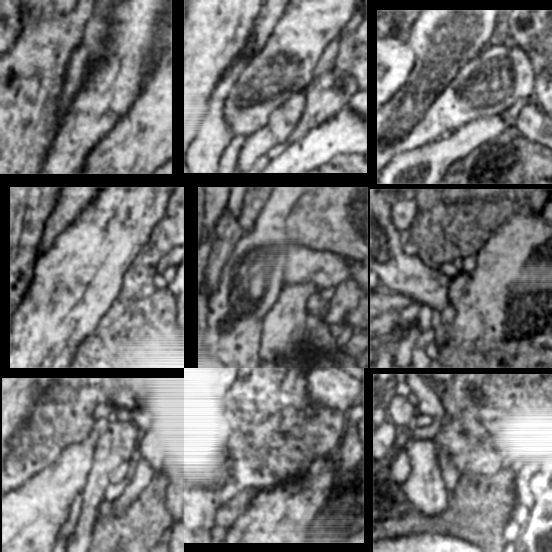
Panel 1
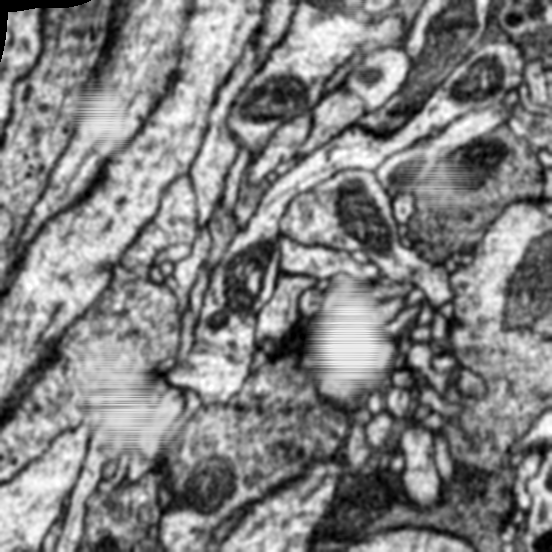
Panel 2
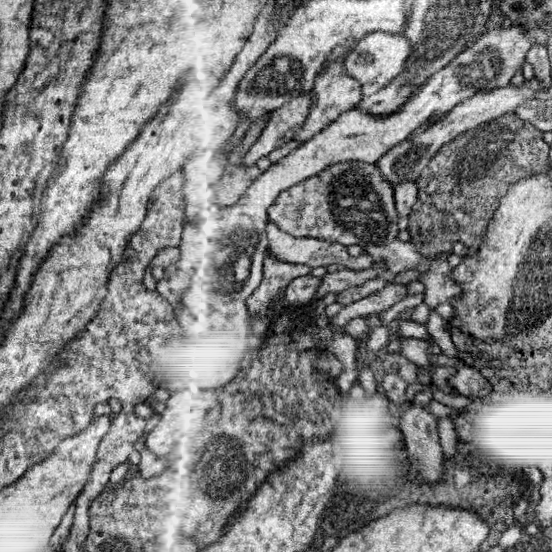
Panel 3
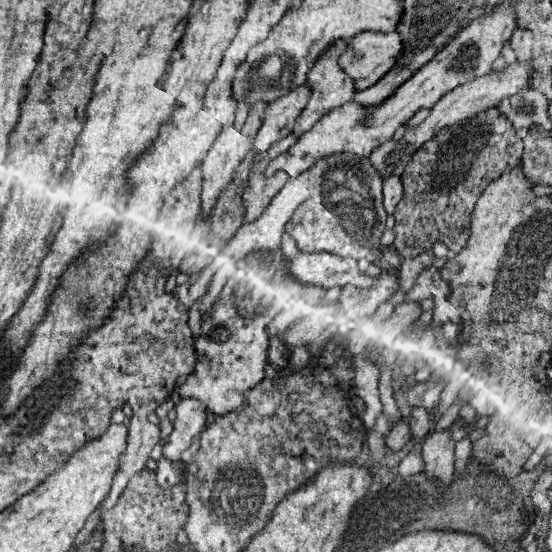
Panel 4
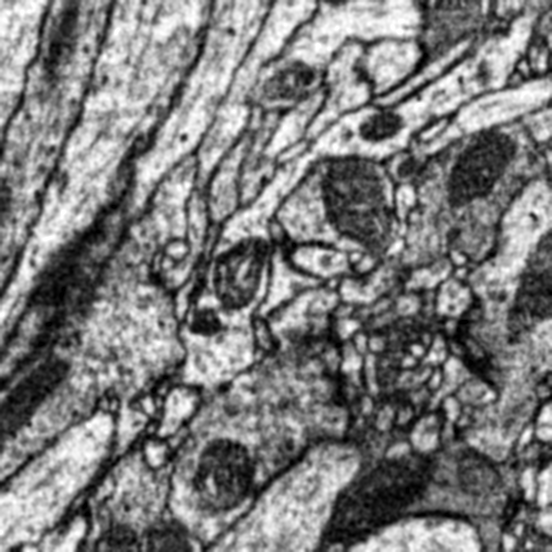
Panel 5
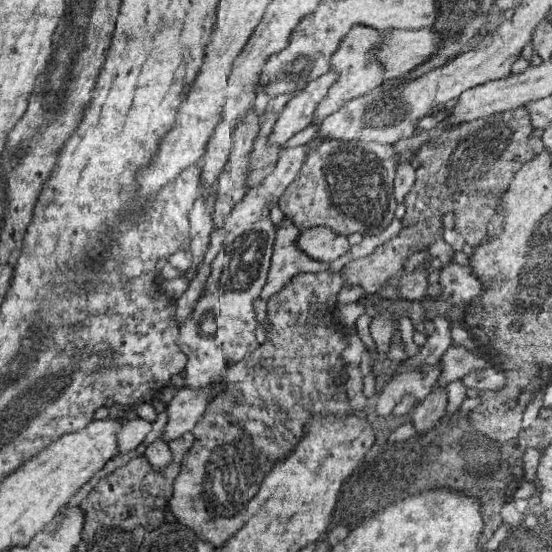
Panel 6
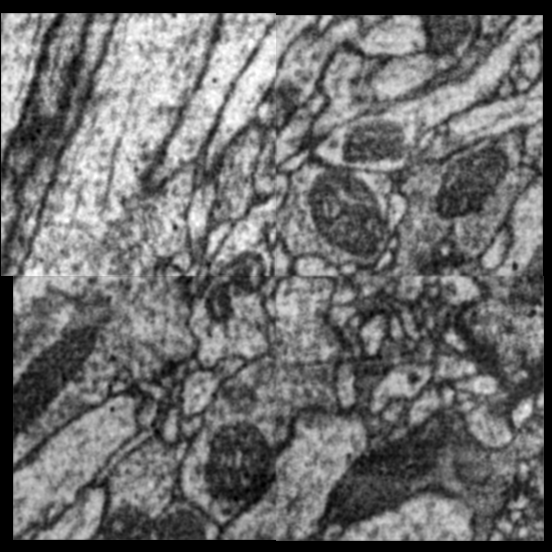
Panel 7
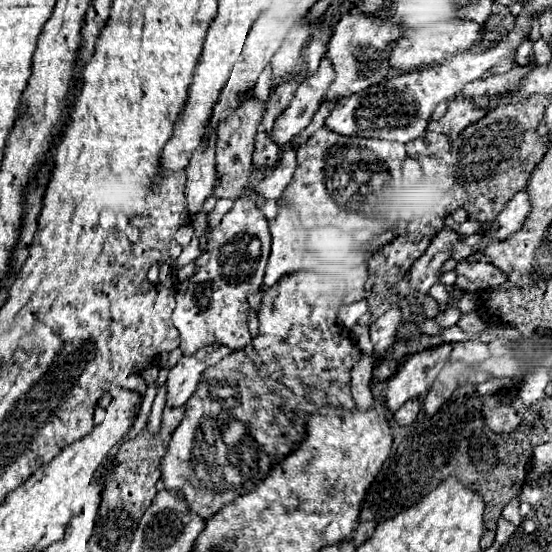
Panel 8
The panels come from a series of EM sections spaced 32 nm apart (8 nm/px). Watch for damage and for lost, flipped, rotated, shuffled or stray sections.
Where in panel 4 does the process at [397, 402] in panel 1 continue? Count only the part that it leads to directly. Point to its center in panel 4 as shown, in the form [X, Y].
[419, 417]

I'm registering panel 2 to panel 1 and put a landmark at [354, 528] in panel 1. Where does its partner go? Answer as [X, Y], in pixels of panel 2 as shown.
[357, 538]

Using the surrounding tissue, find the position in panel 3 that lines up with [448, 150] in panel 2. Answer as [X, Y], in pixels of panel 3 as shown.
[451, 136]

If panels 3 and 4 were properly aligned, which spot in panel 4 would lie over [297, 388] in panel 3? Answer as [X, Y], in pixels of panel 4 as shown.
[317, 424]

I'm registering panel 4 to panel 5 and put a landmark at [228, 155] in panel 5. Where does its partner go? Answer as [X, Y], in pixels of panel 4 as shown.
[238, 164]

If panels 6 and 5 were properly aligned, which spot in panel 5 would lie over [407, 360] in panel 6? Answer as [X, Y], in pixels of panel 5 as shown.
[405, 374]

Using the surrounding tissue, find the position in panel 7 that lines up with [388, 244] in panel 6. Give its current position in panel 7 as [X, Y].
[380, 275]

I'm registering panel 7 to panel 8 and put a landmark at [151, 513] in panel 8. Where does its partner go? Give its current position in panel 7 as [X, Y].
[167, 515]

